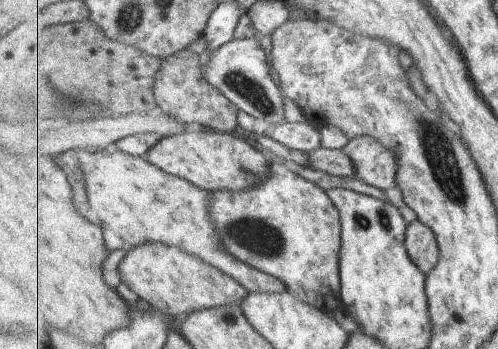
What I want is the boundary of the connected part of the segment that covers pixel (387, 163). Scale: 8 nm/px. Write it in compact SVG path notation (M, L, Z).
M359 136L352 138L343 150L351 156L361 181L382 190L398 185L396 153L381 140Z

